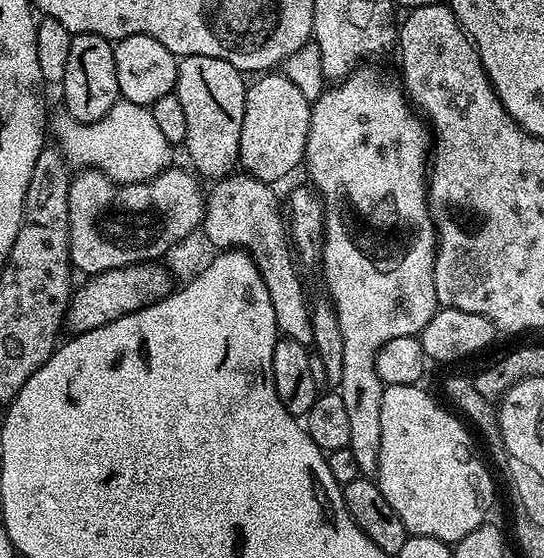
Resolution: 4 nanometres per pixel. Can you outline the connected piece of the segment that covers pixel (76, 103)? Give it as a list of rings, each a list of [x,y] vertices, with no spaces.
[[[71,35],[69,41],[67,60],[63,63],[63,103],[67,106],[64,107],[66,114],[73,116],[78,123],[101,121],[101,117],[105,117],[105,113],[109,113],[109,109],[113,109],[113,105],[121,99],[112,40],[100,35]]]

